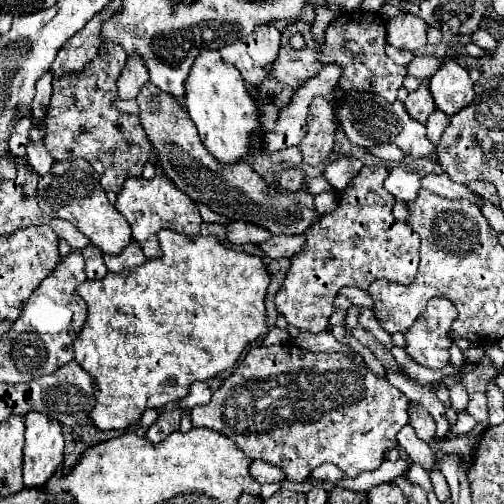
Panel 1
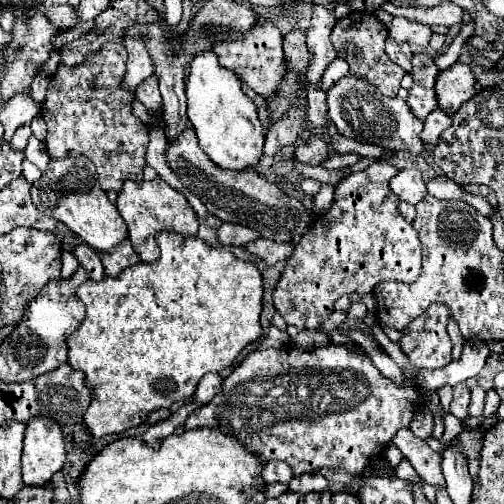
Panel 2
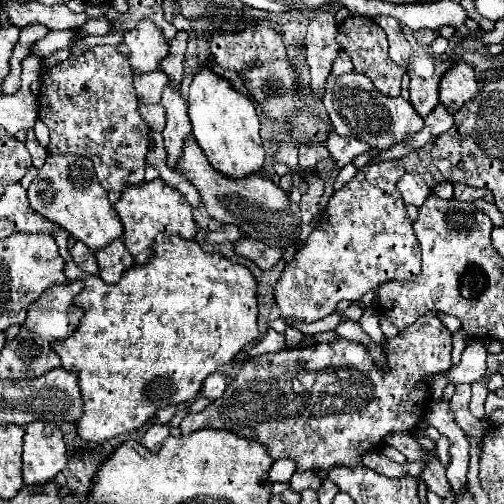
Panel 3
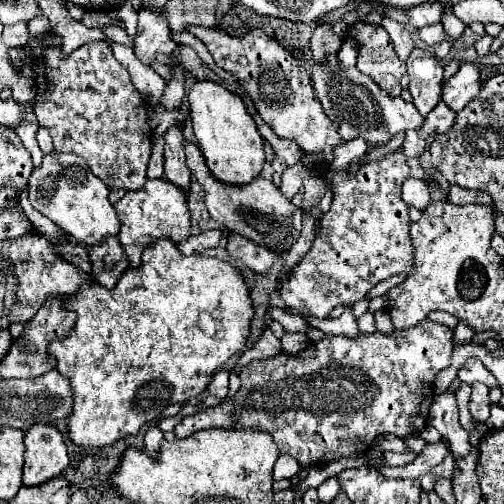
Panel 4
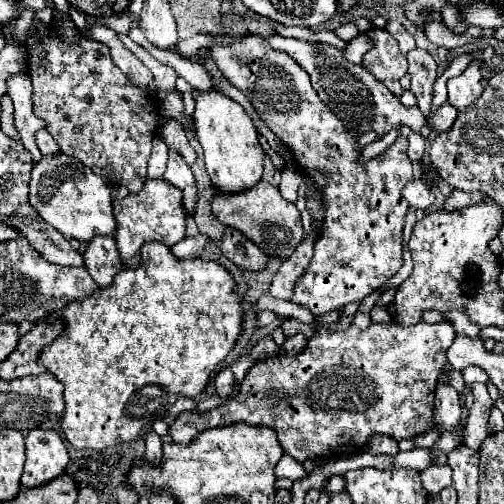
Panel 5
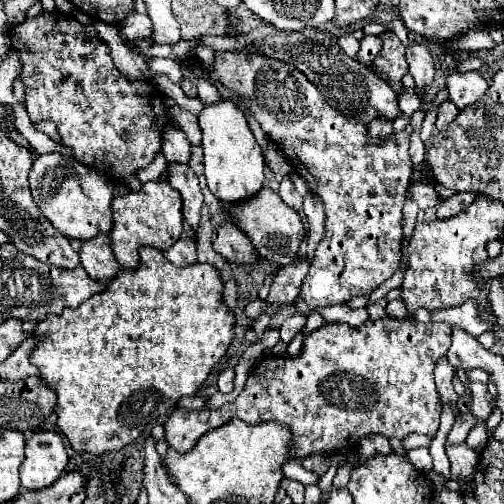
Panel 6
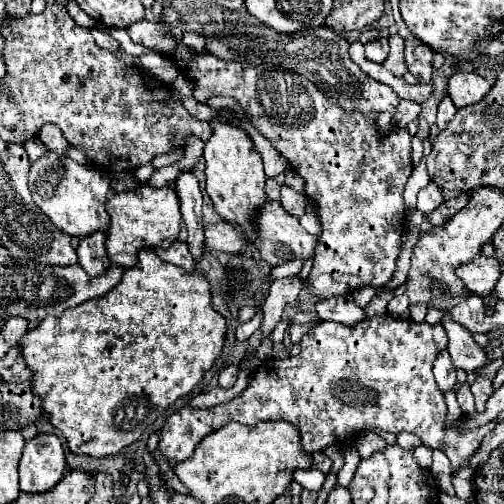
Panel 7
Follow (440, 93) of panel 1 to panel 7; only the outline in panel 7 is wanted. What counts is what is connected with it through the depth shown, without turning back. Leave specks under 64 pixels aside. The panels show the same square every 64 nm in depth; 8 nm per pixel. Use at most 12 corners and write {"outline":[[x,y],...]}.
{"outline":[[476,72],[450,78],[456,108],[476,104],[490,84]]}

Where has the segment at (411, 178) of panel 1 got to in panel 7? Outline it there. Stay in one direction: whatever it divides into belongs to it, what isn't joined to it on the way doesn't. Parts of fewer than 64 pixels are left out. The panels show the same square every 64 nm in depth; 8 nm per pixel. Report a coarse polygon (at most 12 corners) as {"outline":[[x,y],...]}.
{"outline":[[428,184],[418,192],[418,210],[428,214],[444,202],[442,190]]}

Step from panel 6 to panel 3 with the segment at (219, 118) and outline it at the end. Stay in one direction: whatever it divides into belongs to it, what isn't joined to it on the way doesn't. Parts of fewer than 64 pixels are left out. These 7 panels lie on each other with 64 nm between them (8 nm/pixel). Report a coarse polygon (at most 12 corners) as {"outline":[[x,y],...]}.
{"outline":[[204,64],[192,134],[214,170],[262,170],[256,106]]}

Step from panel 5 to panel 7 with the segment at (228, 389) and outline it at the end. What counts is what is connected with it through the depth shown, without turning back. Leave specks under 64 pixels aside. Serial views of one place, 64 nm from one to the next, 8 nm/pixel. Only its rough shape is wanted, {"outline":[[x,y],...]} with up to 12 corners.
{"outline":[[238,366],[222,368],[218,384],[232,388]]}

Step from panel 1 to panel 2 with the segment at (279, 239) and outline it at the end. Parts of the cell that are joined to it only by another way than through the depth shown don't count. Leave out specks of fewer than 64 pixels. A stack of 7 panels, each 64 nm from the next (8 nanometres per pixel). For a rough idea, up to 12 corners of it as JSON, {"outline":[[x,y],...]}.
{"outline":[[264,238],[246,244],[266,266],[286,260],[292,246]]}

